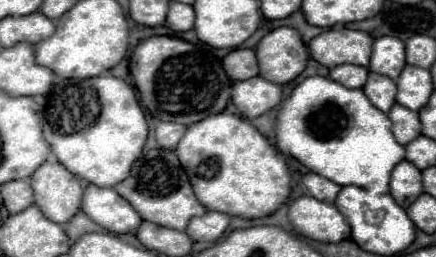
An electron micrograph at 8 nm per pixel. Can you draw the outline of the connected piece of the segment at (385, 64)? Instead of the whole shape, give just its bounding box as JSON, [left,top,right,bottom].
[369,37,405,81]

